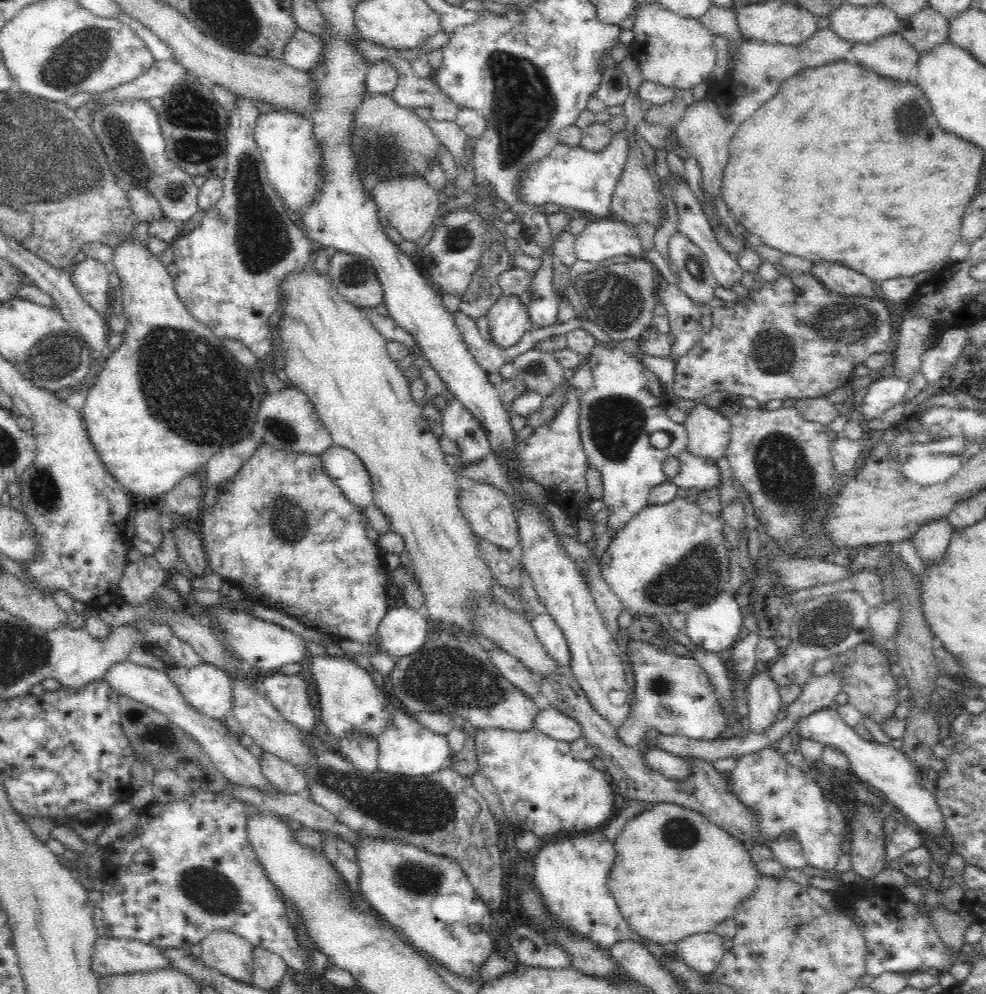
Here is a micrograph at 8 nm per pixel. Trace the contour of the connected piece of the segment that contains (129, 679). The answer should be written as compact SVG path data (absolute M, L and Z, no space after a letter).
M124 661L109 668L105 672L103 679L120 695L126 695L137 700L146 706L154 708L158 712L166 715L172 723L180 727L190 738L194 739L208 757L214 763L214 767L230 783L236 785L244 785L246 787L256 787L256 789L275 790L273 785L265 778L261 771L261 765L256 757L242 747L239 739L233 737L224 722L210 718L209 716L200 714L196 709L193 709L180 694L176 685L171 681L168 673L164 673L158 669L138 666L129 661Z

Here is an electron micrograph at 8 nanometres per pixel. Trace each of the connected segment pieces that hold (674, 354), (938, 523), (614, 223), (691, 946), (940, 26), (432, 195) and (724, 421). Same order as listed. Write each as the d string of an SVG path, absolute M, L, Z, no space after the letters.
M663 282L656 293L659 296L658 301L668 311L670 332L676 336L670 355L665 359L675 363L678 358L688 354L705 334L700 324L703 314L677 284Z
M944 517L921 525L911 536L910 542L926 570L930 566L936 566L935 564L943 559L943 554L946 554L952 535L952 526L948 523L947 517Z
M612 215L587 223L584 231L575 236L575 255L577 259L584 262L596 264L616 259L639 258L643 256L643 253L637 228Z
M713 930L693 934L673 944L675 951L688 966L700 974L710 974L727 953L722 947L724 939Z
M928 6L899 22L899 33L923 55L949 40L949 22Z
M420 175L383 180L378 182L376 188L373 189L373 199L378 205L379 212L386 216L390 227L402 236L402 240L408 242L417 242L433 228L434 216L440 208L438 195L434 187L430 187L426 179Z
M696 403L687 415L687 449L690 454L716 461L727 456L727 446L731 442L731 423L728 417Z

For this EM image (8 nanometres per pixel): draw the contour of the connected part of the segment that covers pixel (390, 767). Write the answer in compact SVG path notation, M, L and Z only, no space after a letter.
M395 708L392 720L377 738L379 744L378 771L402 776L428 776L451 763L452 755L446 735L434 734L416 721L414 715Z

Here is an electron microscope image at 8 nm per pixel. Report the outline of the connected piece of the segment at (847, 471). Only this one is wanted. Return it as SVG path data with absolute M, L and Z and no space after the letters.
M843 434L832 435L831 453L833 466L839 474L852 476L858 472L856 462L861 455L867 453L867 448L862 440L853 442L847 440Z

